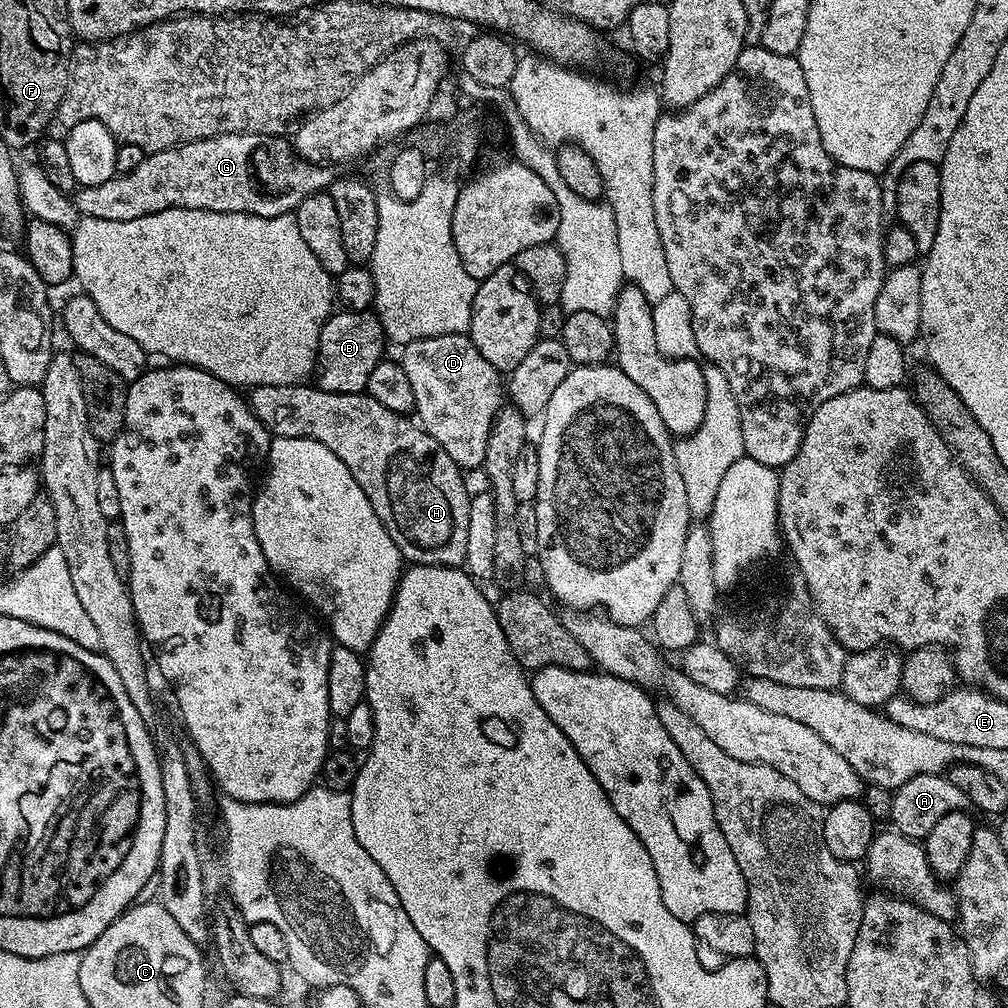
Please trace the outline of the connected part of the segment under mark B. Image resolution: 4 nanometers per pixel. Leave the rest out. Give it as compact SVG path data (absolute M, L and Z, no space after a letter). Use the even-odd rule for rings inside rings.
M375 311L353 312L351 314L333 314L328 317L328 321L322 326L320 335L320 354L318 357L318 386L327 392L337 392L338 394L354 394L364 392L370 382L370 374L374 371L374 366L378 366L380 360L385 359L384 344L386 337L384 327L380 319L376 317Z

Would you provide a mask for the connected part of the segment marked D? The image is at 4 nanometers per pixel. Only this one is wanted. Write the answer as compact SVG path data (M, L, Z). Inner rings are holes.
M446 334L445 336L435 336L425 340L415 340L403 345L401 356L398 356L398 363L402 370L406 370L406 378L410 381L410 386L414 389L414 402L416 403L415 419L421 428L454 458L454 462L462 470L468 468L479 469L486 458L486 442L490 438L492 423L496 421L502 401L502 376L497 372L482 354L478 354L478 346L466 334Z

